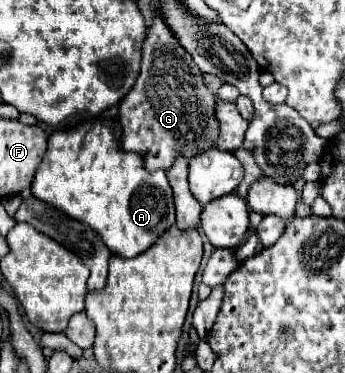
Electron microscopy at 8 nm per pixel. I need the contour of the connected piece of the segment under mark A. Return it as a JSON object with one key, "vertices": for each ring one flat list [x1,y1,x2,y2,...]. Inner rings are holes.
{"vertices":[[95,118,67,130,55,130,49,136,45,156,39,168,35,170,31,192,43,202,59,206,59,210,71,214,71,218,81,220,93,230,97,230,107,248,123,258,139,256,155,242,155,238,159,238,159,234,163,234,169,226,175,224,175,204,165,172,147,172,139,152,123,150,121,126,115,118]]}

